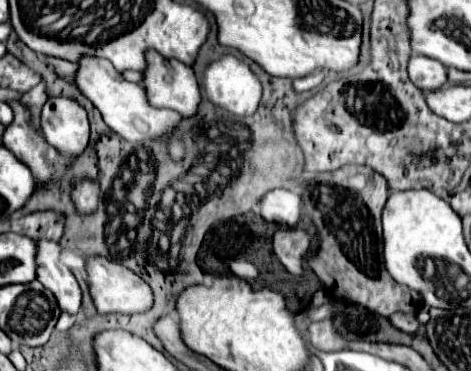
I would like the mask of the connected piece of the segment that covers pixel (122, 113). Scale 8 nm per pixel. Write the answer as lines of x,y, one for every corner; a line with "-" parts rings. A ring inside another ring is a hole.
83,56
79,60
79,70
75,72
75,82
79,90
93,102
93,106
101,112
105,124
113,128
117,134
121,134
129,142
145,142
153,138
169,138
169,150
173,160
181,160
185,156
183,144
173,138
173,128
181,116
175,110
167,108
153,108
147,102
147,96
141,88
141,84
127,82
117,70
113,70
113,64
107,62
105,58
93,58
93,56

